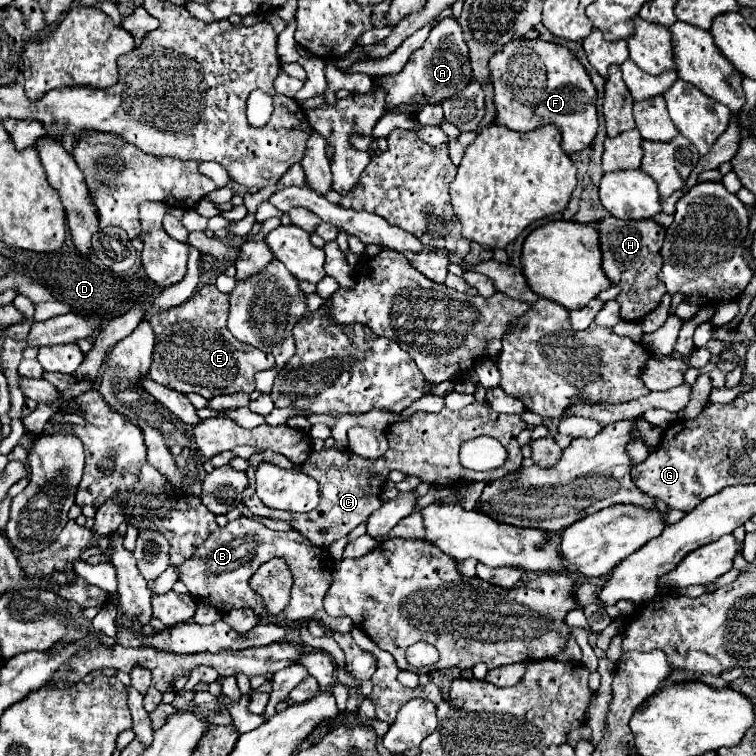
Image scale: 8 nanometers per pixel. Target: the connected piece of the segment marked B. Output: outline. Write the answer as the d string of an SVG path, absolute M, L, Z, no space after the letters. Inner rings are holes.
M242 516L214 530L208 536L208 540L202 546L198 546L192 558L188 558L182 566L178 566L178 570L180 570L180 580L188 586L190 594L196 596L200 602L206 602L218 608L220 612L228 612L232 608L252 608L260 614L260 622L264 624L272 622L272 624L284 626L290 622L318 620L330 632L350 632L354 626L350 618L330 618L322 606L334 572L334 562L328 550L310 544L302 534L294 530L274 532L264 524ZM272 558L286 560L294 580L290 604L276 616L266 612L264 600L250 588L250 576L260 568L260 564Z

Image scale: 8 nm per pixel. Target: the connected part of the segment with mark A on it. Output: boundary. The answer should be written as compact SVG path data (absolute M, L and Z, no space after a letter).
M444 18L438 22L432 30L430 36L426 38L424 46L416 50L410 56L412 64L406 64L402 72L398 74L386 74L386 76L376 76L374 86L384 88L386 92L386 108L394 110L402 104L418 104L426 100L428 104L442 104L448 98L454 98L458 92L466 88L466 84L472 80L472 68L468 62L468 46L462 36L462 28L454 18Z

